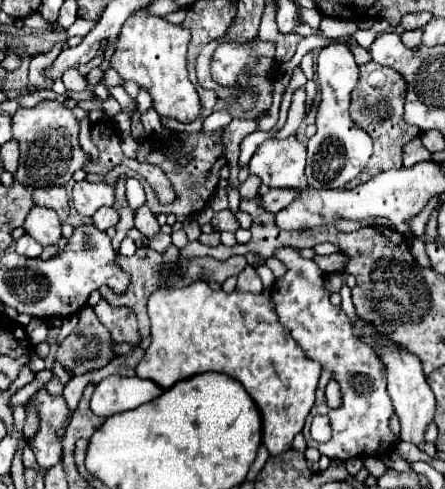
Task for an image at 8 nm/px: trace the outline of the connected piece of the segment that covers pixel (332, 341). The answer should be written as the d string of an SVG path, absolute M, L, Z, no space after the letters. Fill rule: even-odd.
M295 248L277 250L275 258L279 258L287 266L285 276L275 280L271 290L279 322L291 332L293 340L301 346L305 356L323 366L323 376L315 390L315 404L303 428L307 446L317 448L321 454L325 454L331 460L343 460L343 462L353 458L353 454L379 456L389 452L389 448L397 444L397 436L389 428L389 420L393 416L393 404L387 394L385 364L379 360L379 356L375 356L375 352L367 344L363 344L359 338L353 336L353 326L345 316L345 312L329 302L329 290L325 288L325 274L319 270L319 266L313 260L301 258ZM325 374L333 374L333 378L341 386L343 402L339 408L327 406ZM319 414L329 416L333 428L333 436L325 444L315 442L309 434L311 420L313 416Z

